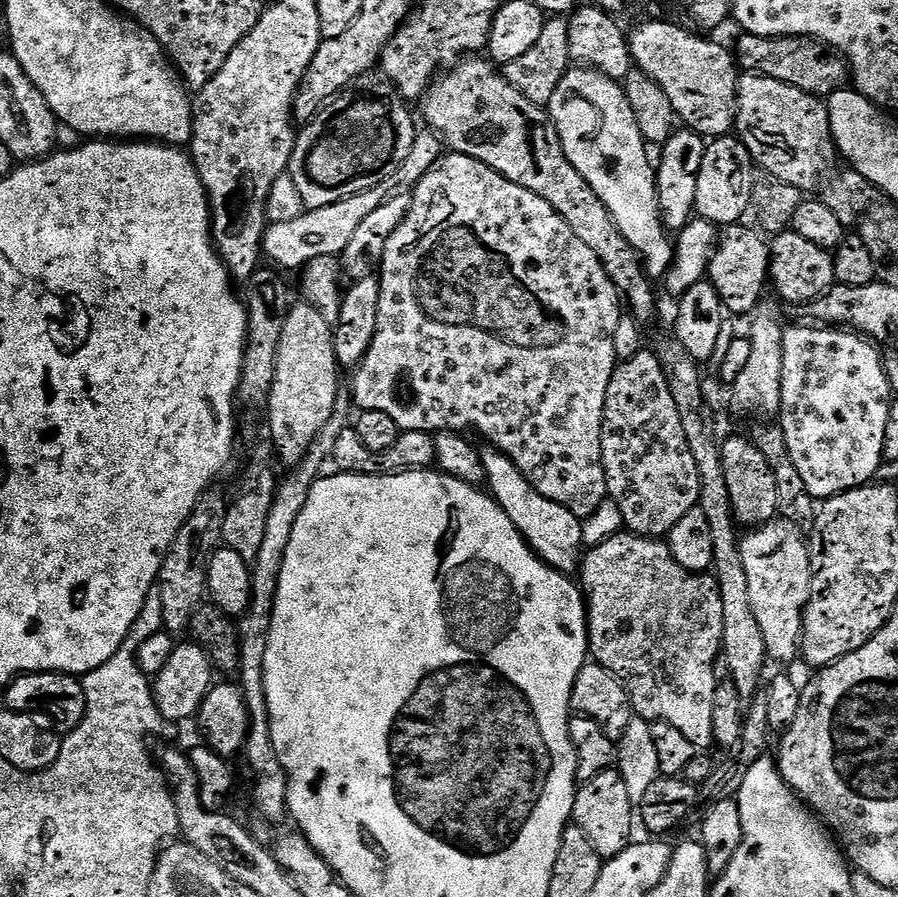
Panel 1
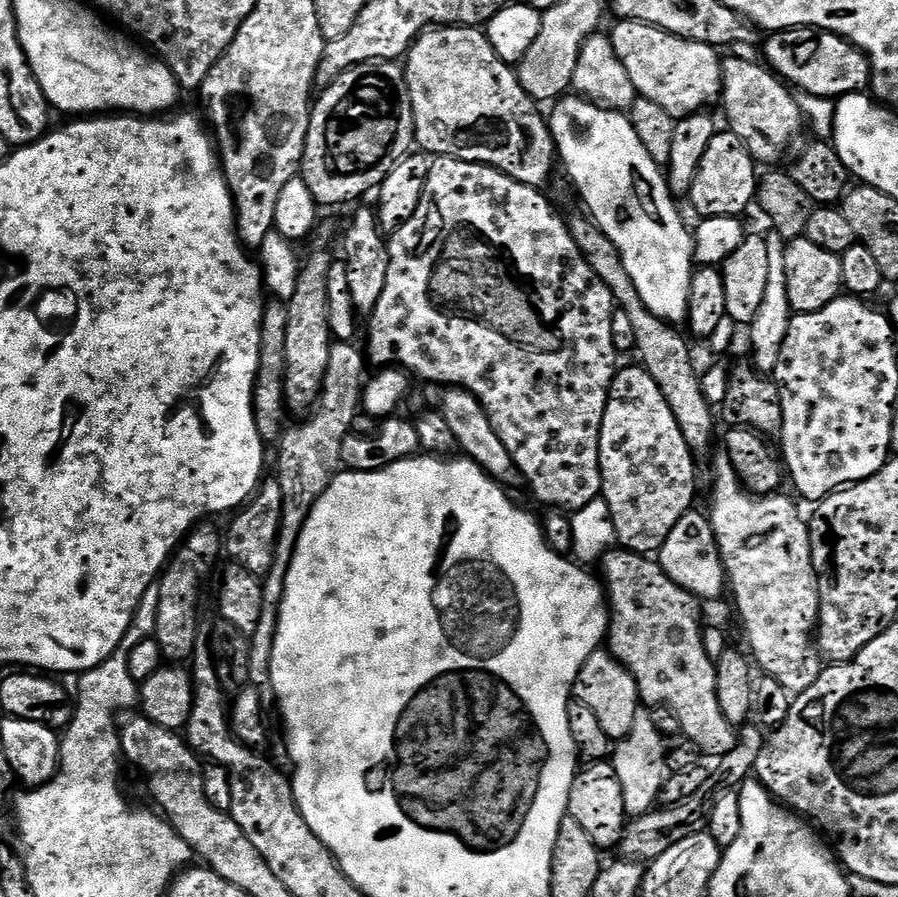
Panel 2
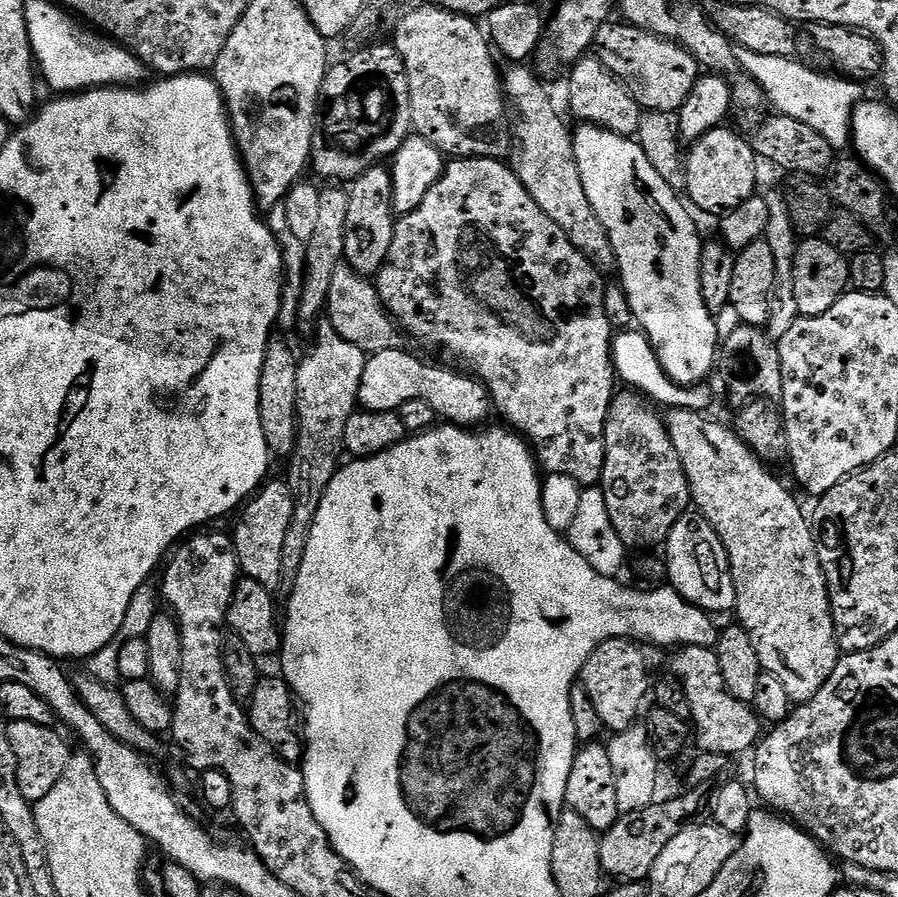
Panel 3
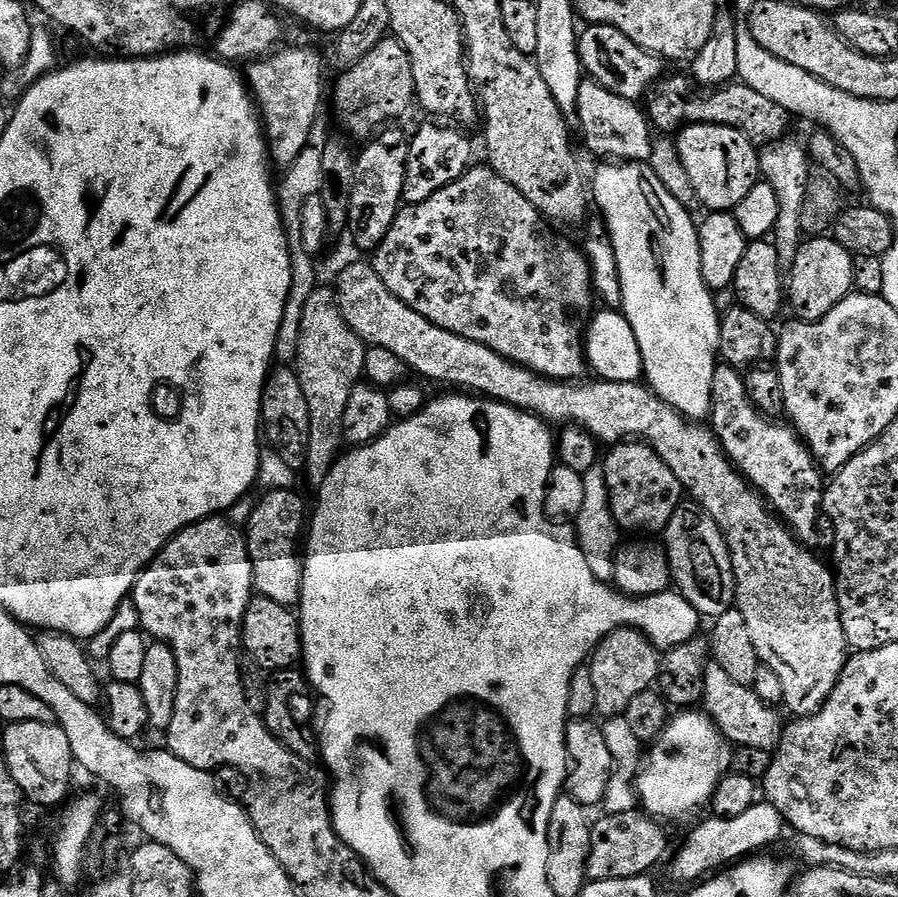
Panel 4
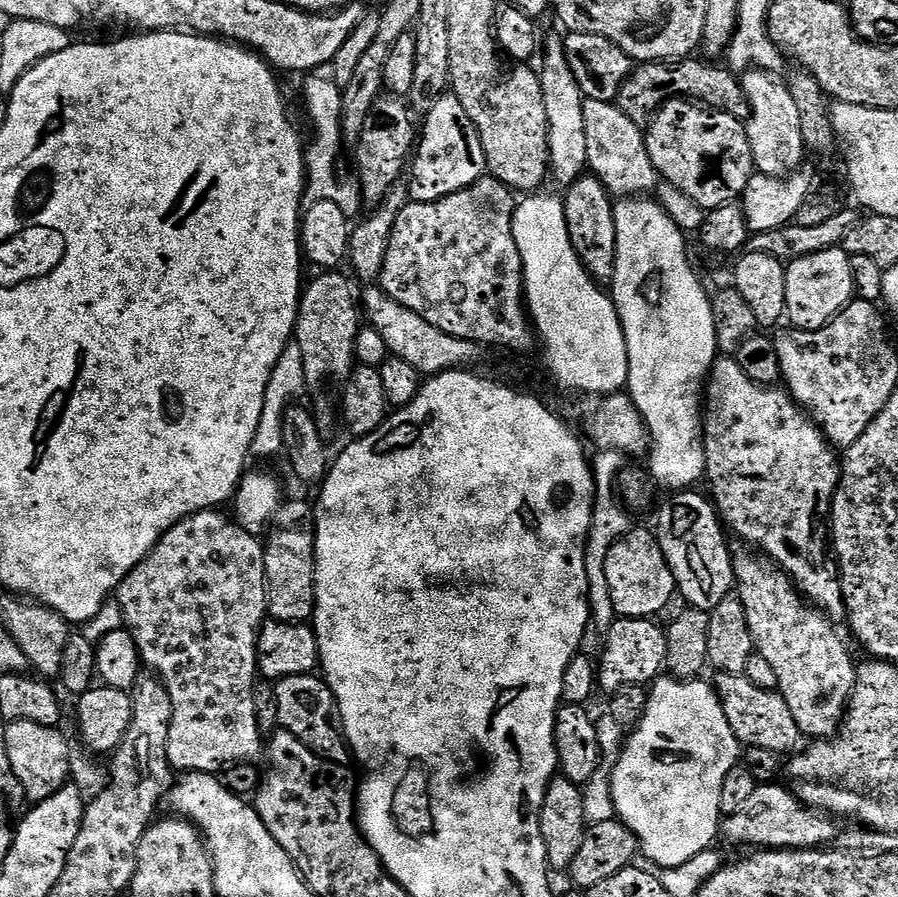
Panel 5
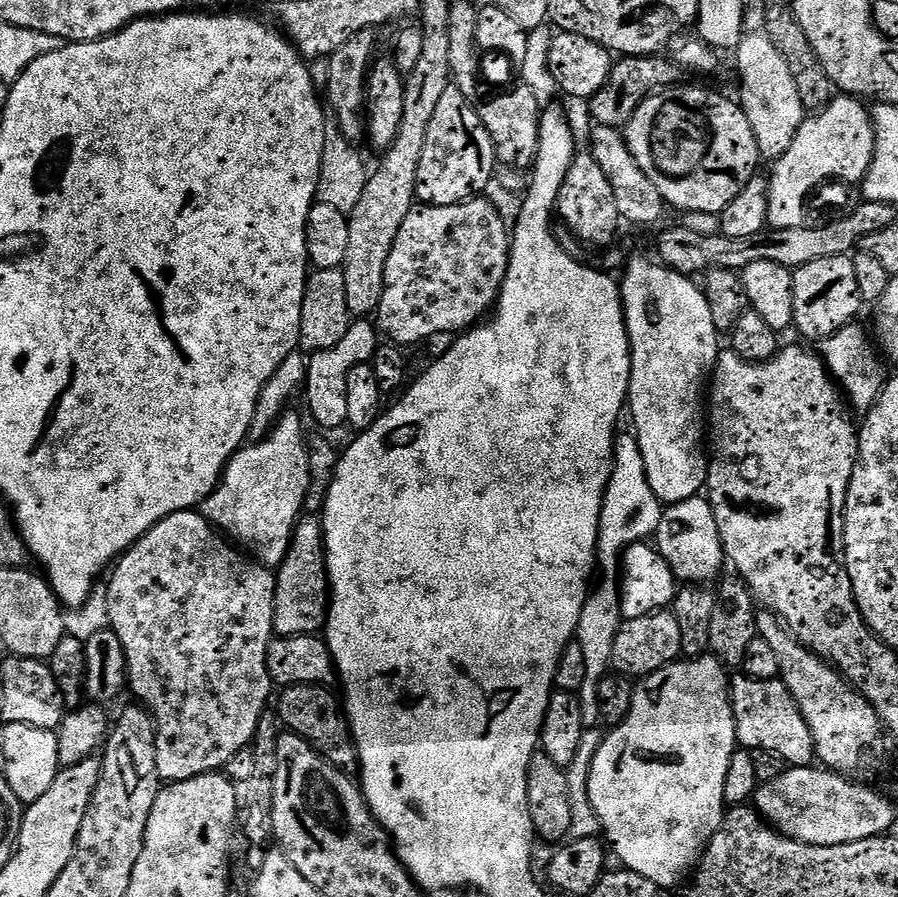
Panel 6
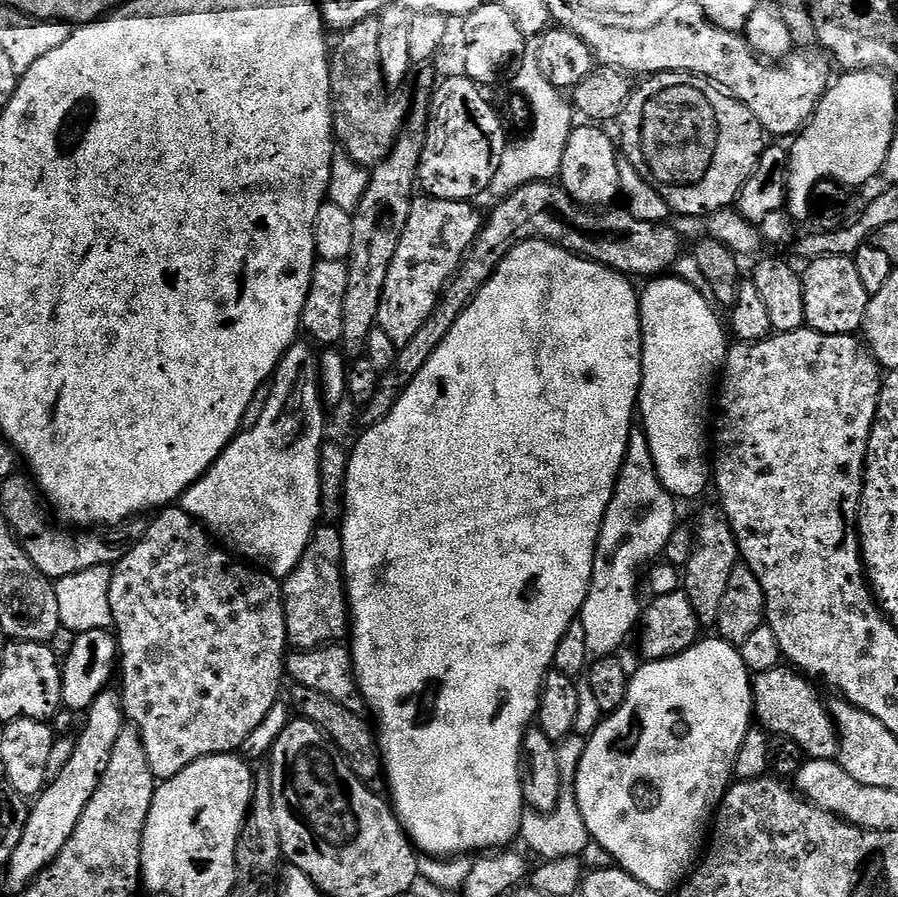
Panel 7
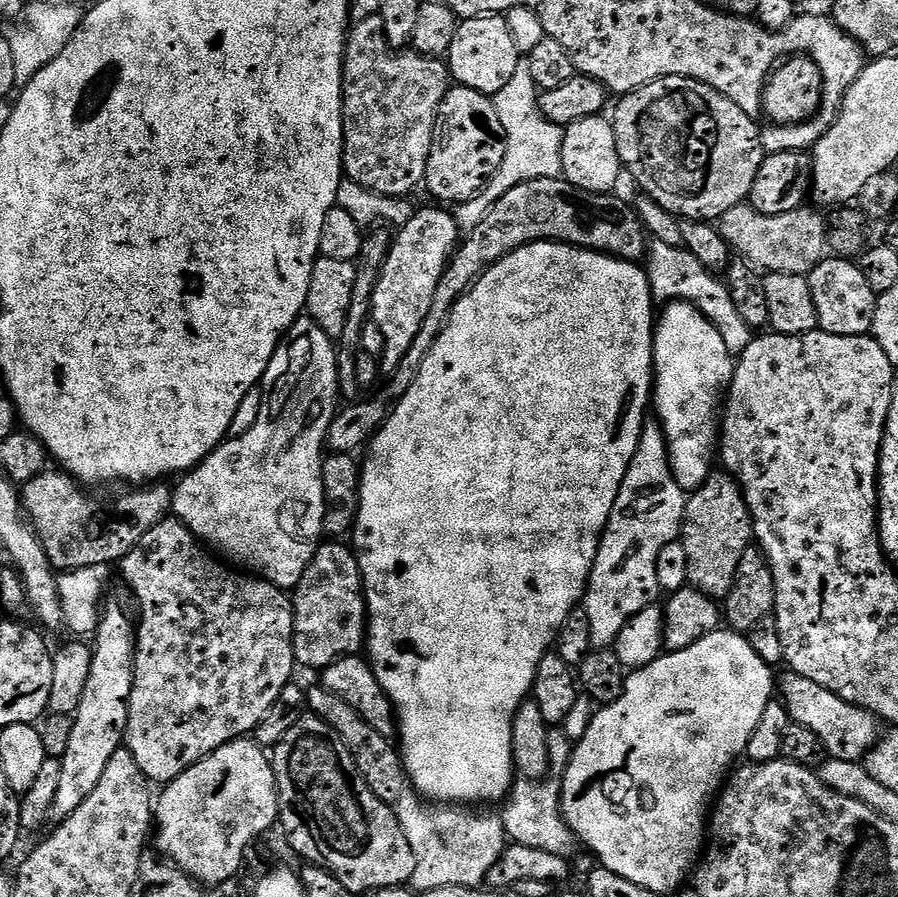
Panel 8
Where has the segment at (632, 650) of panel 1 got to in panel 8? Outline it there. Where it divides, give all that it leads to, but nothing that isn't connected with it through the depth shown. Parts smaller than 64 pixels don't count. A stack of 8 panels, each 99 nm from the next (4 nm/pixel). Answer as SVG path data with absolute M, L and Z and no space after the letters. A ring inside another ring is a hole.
M784 670L781 676L779 673L778 696L786 706L792 723L806 726L806 730L818 734L825 753L833 760L863 761L881 739L881 721L871 712L838 698L838 694L818 686L818 682L810 682L810 678L802 678L802 674L791 670Z

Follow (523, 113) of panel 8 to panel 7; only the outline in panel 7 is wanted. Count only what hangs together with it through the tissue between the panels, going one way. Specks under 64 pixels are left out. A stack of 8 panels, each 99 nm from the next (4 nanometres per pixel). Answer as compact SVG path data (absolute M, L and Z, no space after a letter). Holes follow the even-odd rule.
M532 38L524 45L524 59L520 61L510 83L516 92L528 103L532 111L532 129L528 136L507 145L504 157L498 166L498 174L494 174L494 182L490 189L496 198L509 196L511 192L537 182L552 182L559 177L562 166L562 154L566 150L566 142L574 127L574 109L561 89L550 86L546 82L546 74L542 74L542 66L538 66L539 39Z

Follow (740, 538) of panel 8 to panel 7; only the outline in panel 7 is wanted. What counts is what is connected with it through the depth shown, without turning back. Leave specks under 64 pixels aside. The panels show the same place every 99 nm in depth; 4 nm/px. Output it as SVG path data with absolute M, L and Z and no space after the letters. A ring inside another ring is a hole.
M716 510L702 513L700 525L694 528L692 553L682 565L682 590L690 598L690 606L694 608L701 626L715 625L722 597L726 594L726 585L730 583L730 574L739 560L740 548L727 520Z

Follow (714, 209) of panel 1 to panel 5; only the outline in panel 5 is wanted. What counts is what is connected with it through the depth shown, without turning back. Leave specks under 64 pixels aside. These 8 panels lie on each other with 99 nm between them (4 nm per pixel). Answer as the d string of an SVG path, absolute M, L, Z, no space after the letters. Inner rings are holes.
M685 99L666 102L646 125L644 141L650 162L654 162L656 167L657 177L666 183L673 183L705 210L739 201L754 175L747 127L738 118L717 108L705 108L703 104Z

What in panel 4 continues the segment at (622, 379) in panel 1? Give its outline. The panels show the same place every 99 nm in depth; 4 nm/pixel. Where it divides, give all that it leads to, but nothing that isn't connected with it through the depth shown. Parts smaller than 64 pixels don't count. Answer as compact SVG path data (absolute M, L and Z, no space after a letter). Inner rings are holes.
M621 442L611 445L607 452L602 467L617 529L663 533L682 504L682 489L678 478L674 478L674 470L670 470L670 466L666 466L666 462L662 462L646 442Z

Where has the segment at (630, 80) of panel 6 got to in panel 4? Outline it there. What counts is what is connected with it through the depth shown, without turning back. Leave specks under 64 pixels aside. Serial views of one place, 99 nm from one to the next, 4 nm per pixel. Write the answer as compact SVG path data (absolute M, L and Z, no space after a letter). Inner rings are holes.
M665 75L648 91L646 115L657 133L676 134L689 124L717 124L738 130L751 144L757 146L785 139L787 132L784 131L788 128L790 117L786 110L782 110L782 106L778 106L778 102L762 98L758 90L750 90L750 86L739 82L709 90L697 86L687 75L684 76Z

